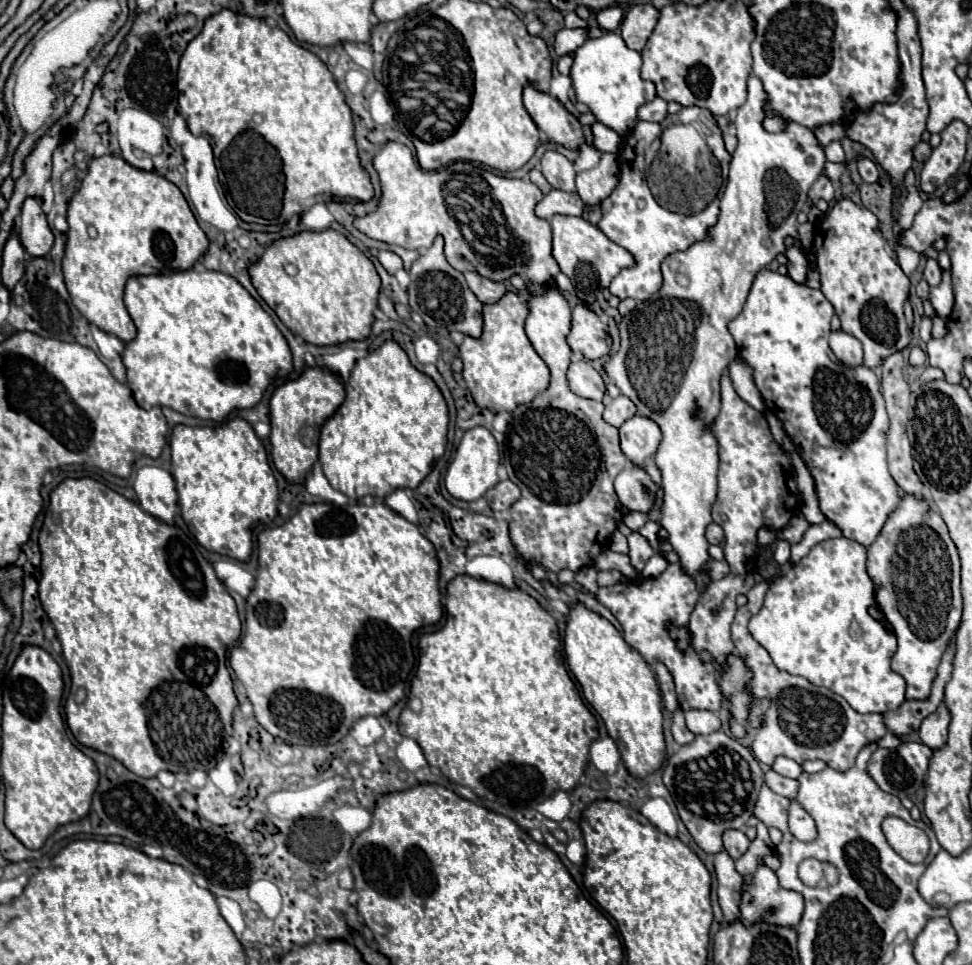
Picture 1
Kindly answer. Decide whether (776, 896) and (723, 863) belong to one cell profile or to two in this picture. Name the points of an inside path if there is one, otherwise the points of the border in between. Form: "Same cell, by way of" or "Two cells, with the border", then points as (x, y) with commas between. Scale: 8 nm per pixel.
Two cells, with the border (740, 916), (739, 906), (742, 898), (744, 876)

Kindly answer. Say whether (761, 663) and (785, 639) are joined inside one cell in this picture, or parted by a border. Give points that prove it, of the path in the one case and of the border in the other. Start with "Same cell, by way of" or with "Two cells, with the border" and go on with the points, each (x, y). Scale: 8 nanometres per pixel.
Two cells, with the border (762, 608), (748, 623), (748, 629), (752, 637), (768, 651), (774, 665), (778, 669), (787, 671), (790, 675), (804, 677)

